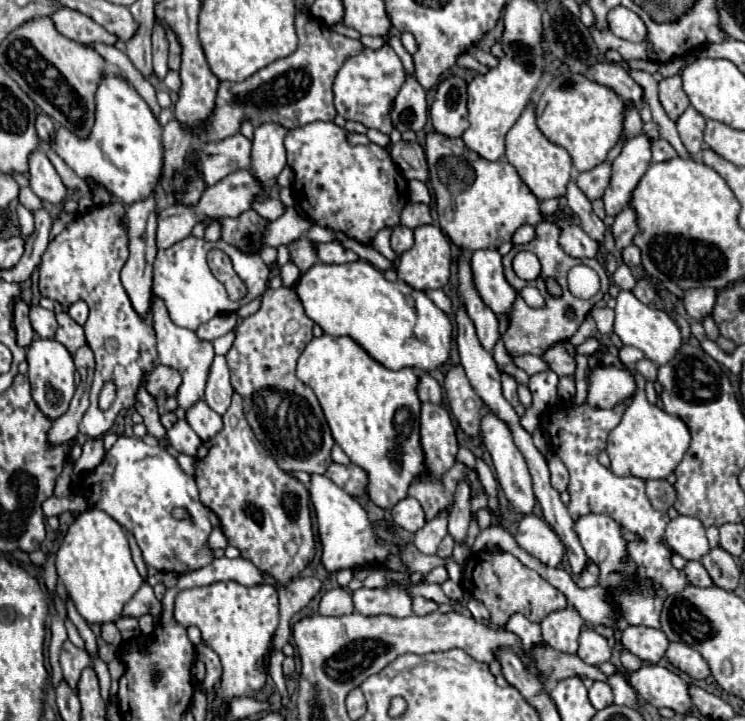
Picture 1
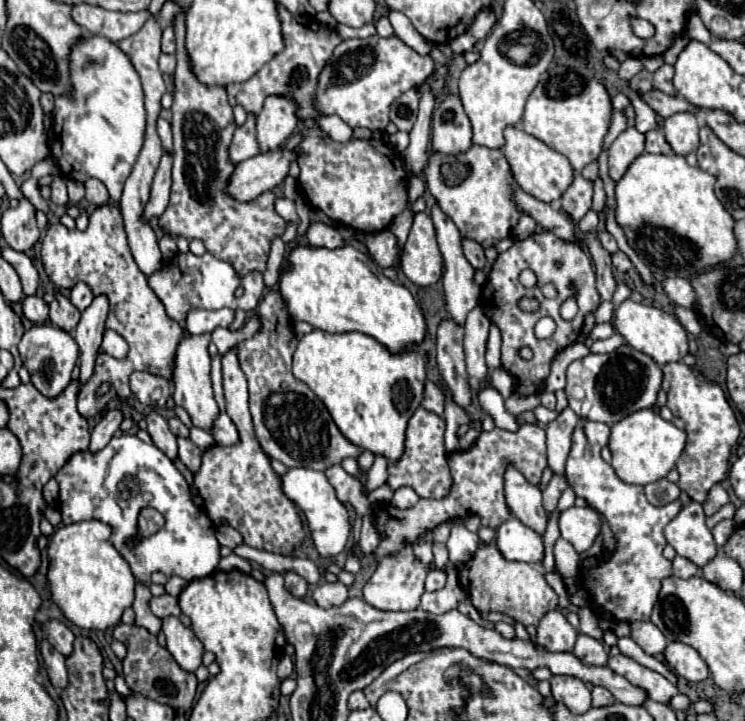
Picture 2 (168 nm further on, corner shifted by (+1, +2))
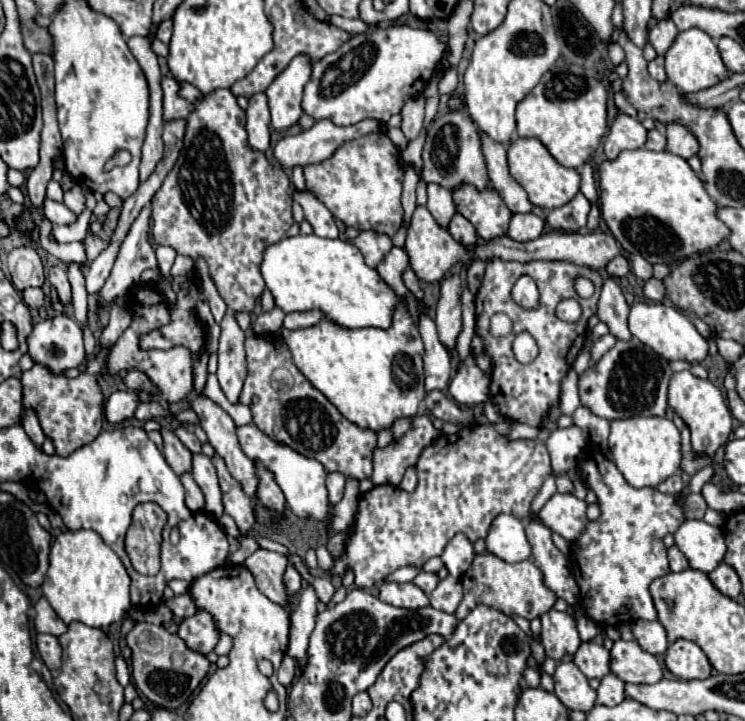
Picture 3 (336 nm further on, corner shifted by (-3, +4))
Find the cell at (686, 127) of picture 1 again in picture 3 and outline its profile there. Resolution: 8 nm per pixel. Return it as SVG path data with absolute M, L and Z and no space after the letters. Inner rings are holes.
M670 122L668 124L668 146L666 150L676 154L676 156L682 156L682 158L690 158L698 152L700 144L696 140L696 136L690 132L690 128L686 128L684 124L678 124L678 122Z

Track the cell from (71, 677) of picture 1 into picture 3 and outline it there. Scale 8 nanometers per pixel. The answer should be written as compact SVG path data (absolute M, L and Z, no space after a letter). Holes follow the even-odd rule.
M40 598L36 604L36 620L34 626L38 632L42 634L52 634L52 636L62 636L62 632L66 632L66 624L58 618L58 614L52 610L52 606L48 604L46 598Z

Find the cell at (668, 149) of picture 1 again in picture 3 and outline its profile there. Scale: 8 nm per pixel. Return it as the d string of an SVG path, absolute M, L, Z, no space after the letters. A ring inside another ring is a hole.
M650 130L650 132L648 132L648 142L644 144L644 148L656 150L656 152L666 150L666 136L662 136L658 130Z

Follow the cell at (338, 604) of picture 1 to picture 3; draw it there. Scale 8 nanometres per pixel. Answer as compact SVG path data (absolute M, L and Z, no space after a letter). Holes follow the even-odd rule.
M314 578L314 590L318 594L318 600L324 602L324 604L328 604L332 600L334 592L336 592L336 588L330 582L330 578Z

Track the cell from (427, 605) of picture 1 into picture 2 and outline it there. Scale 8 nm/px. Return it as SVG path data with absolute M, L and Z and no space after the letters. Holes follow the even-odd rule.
M450 570L448 582L442 590L422 594L422 610L432 612L432 614L444 614L444 612L458 608L458 604L462 604L464 598L466 598L466 592L462 590L462 586L458 582L456 570Z

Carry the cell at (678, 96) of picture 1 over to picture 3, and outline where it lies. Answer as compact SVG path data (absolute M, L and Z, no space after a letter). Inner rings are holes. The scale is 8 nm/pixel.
M658 56L656 60L652 60L652 62L648 64L648 72L650 72L650 76L652 76L654 80L666 82L668 76L666 76L666 68L664 68L664 56Z

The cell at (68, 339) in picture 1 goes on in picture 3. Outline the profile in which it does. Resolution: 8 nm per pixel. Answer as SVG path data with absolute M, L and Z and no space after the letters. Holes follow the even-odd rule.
M54 266L54 268L50 268L50 272L48 272L48 280L50 280L52 288L56 290L60 302L62 302L64 306L70 304L70 302L72 302L72 292L70 292L70 282L68 282L66 272L64 272L62 268Z

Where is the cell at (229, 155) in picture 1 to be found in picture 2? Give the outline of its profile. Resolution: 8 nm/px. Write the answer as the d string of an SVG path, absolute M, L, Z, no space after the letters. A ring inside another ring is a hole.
M248 114L246 122L242 126L238 126L234 132L234 140L230 146L230 158L232 158L232 162L238 164L242 160L256 156L258 152L260 152L260 146L258 146L258 138L256 138L256 116Z

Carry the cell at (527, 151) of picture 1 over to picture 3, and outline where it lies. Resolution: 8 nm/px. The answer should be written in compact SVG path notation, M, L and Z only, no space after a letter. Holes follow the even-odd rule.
M516 138L508 148L508 166L516 182L528 192L530 202L546 210L552 210L570 202L580 190L578 170L566 168L560 162L556 162L556 158L548 152L548 148L536 138Z

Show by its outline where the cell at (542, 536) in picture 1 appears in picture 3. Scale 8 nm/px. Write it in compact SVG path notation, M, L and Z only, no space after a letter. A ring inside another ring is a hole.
M510 514L496 516L486 536L486 548L504 562L522 562L532 556L522 520Z

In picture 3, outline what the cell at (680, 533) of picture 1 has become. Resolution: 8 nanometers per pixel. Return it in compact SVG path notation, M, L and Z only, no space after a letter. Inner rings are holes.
M684 520L674 532L676 548L688 558L690 568L712 572L726 554L724 532L704 520Z

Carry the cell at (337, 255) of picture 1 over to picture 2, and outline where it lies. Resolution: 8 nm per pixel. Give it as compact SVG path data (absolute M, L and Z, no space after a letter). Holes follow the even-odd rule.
M312 222L306 230L306 238L308 238L310 246L326 246L326 248L344 246L340 232L324 222Z

